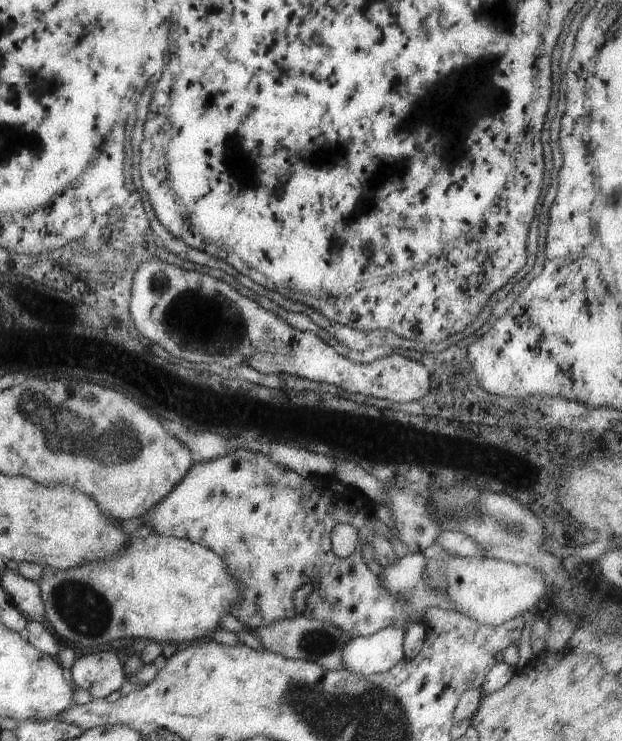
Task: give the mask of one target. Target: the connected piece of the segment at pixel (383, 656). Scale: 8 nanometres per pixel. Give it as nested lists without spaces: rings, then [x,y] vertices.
[[[387,625],[373,634],[351,637],[343,645],[343,669],[358,675],[381,674],[403,659],[401,642],[405,627]]]

